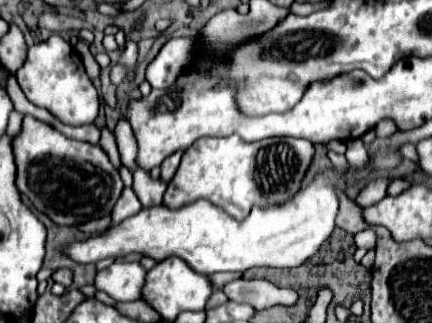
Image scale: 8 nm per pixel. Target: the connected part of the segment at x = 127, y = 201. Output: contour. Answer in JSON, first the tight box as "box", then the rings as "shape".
{"box":[112,187,142,225],"shape":[[[124,187],[122,197],[118,199],[118,203],[116,203],[114,211],[112,211],[112,225],[122,223],[122,221],[128,219],[130,215],[136,215],[140,209],[142,209],[142,203],[140,203],[140,199],[136,197],[136,193],[134,193],[130,187]]]}

